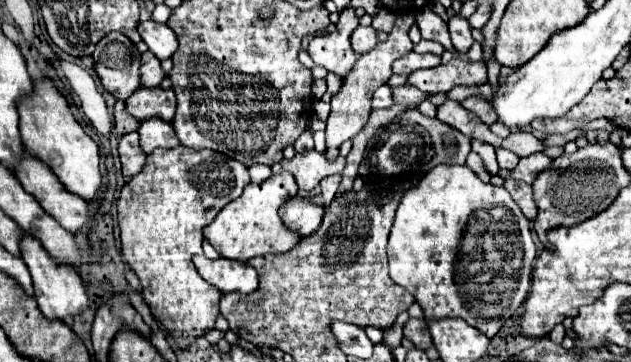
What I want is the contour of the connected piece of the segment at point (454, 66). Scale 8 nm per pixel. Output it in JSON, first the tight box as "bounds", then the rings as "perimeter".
{"bounds":[408,60,488,94],"perimeter":[[[450,60],[448,64],[440,64],[426,70],[416,70],[408,76],[408,82],[428,94],[448,92],[450,88],[464,84],[484,84],[488,82],[486,64],[484,62],[464,62],[464,60]]]}

